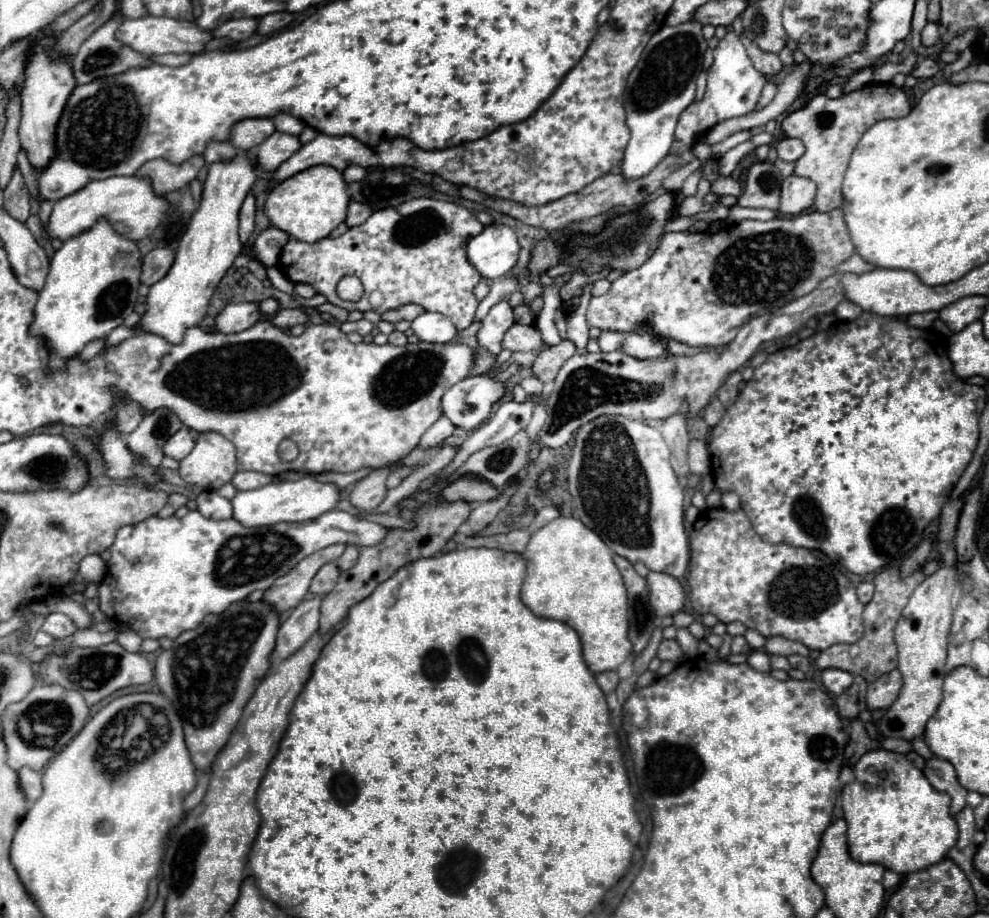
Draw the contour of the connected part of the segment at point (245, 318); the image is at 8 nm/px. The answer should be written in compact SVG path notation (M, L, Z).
M241 302L241 304L227 304L221 314L217 314L217 330L225 334L241 332L255 326L261 320L259 304L255 302Z

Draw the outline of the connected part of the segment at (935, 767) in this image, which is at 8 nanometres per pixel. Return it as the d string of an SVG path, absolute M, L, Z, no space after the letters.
M933 756L927 760L923 774L927 776L927 780L931 782L931 786L935 790L941 790L951 796L951 816L957 816L965 808L967 790L957 782L953 766L949 762Z

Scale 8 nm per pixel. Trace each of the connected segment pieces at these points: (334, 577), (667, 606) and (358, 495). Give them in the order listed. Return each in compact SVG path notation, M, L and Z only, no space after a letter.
M325 564L325 566L315 574L309 592L315 594L315 596L329 594L329 592L335 588L337 580L339 580L339 570L337 570L337 566L335 566L335 564Z
M649 572L647 588L649 588L651 606L659 618L677 614L683 608L685 592L681 582L677 582L673 576L665 572Z
M377 468L373 470L369 476L365 476L363 480L359 480L353 488L353 492L349 494L349 502L351 506L365 510L365 512L373 512L385 498L387 488L385 488L385 478L393 468Z

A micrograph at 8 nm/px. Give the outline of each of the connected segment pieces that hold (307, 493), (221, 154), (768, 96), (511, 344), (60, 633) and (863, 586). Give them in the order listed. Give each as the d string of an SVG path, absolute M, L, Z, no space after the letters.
M313 476L295 482L273 482L269 486L239 492L233 498L233 518L243 526L271 526L277 522L307 522L333 510L341 500L341 490L335 484L325 484Z
M207 142L207 148L203 152L203 158L207 164L213 164L217 160L229 160L237 154L237 148L233 148L229 142Z
M767 82L765 88L763 88L763 92L761 92L761 100L759 100L759 104L757 104L755 110L763 110L775 98L775 94L777 94L777 86L771 84L771 82Z
M513 324L505 338L503 338L503 348L515 352L515 350L537 350L539 346L543 346L541 342L541 332L539 328L533 324L533 326L523 326L523 324Z
M57 612L57 614L49 614L45 618L41 630L55 636L55 638L65 638L65 636L71 636L77 628L75 628L75 624L73 624L73 620L69 616Z
M861 582L857 584L857 596L863 604L867 604L871 598L873 598L873 592L875 592L875 586L871 582Z

